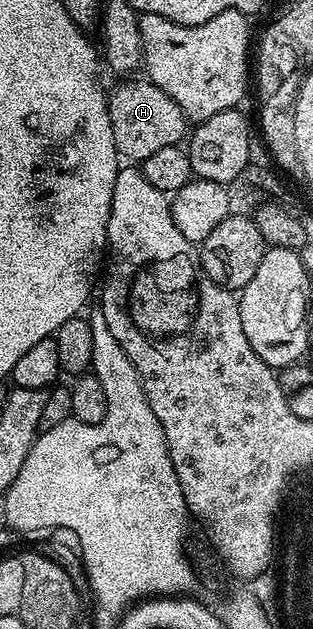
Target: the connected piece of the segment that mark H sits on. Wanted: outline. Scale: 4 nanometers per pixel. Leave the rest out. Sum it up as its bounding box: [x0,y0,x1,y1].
[107,78,187,161]

